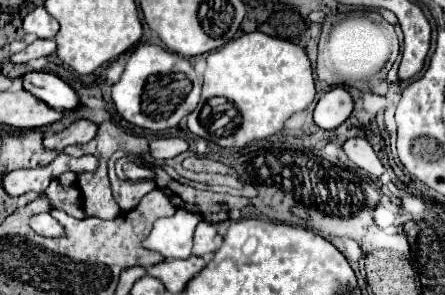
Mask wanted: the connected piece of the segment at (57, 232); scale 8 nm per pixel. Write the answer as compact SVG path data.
M40 212L40 214L34 214L30 218L30 228L40 234L40 236L62 236L64 230L62 226L48 214L48 212Z

